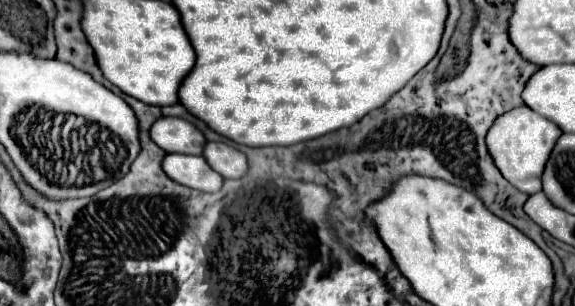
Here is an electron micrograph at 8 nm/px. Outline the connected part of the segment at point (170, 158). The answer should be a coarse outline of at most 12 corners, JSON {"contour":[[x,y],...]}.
{"contour":[[167,154],[171,180],[201,192],[219,192],[223,176],[203,156]]}

